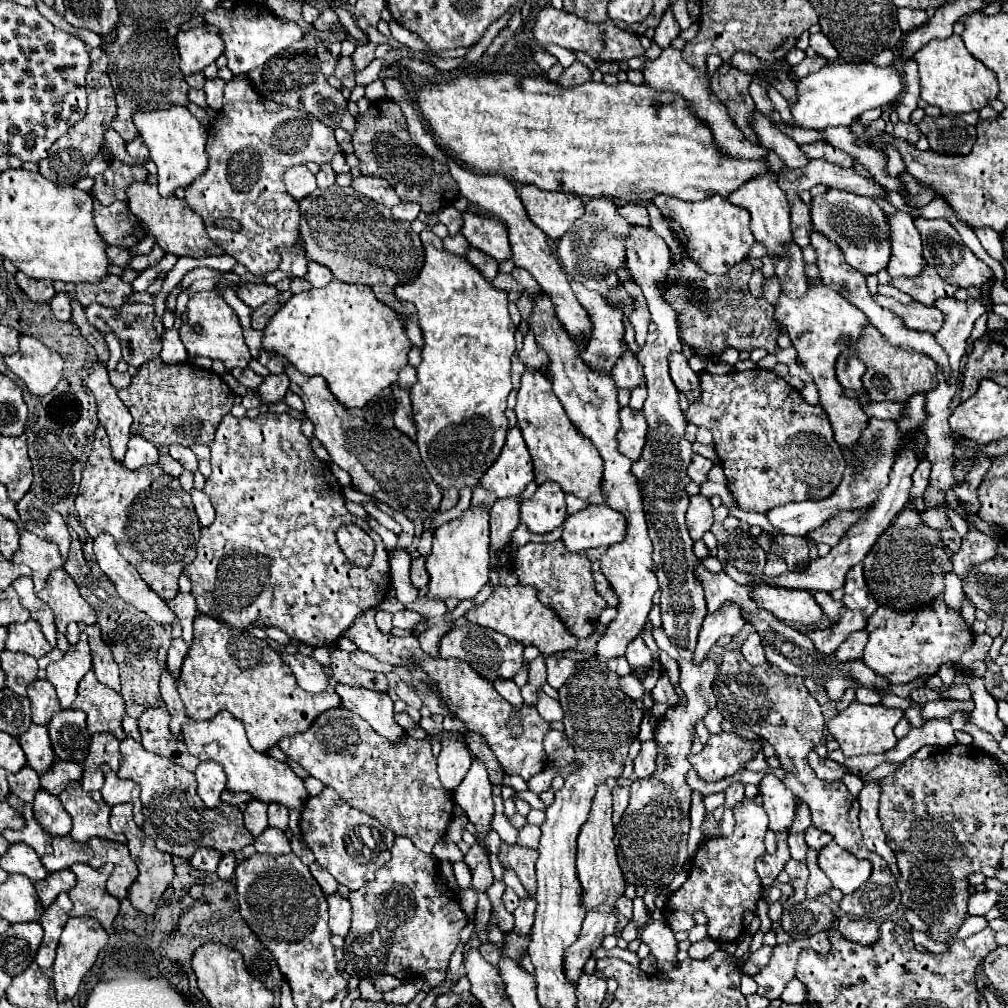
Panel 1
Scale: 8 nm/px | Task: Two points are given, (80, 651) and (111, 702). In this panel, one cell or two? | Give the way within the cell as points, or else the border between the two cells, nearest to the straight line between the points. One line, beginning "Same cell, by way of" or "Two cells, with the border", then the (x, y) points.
Two cells, with the border (72, 708), (73, 701), (77, 698), (77, 689), (81, 679), (92, 670)

